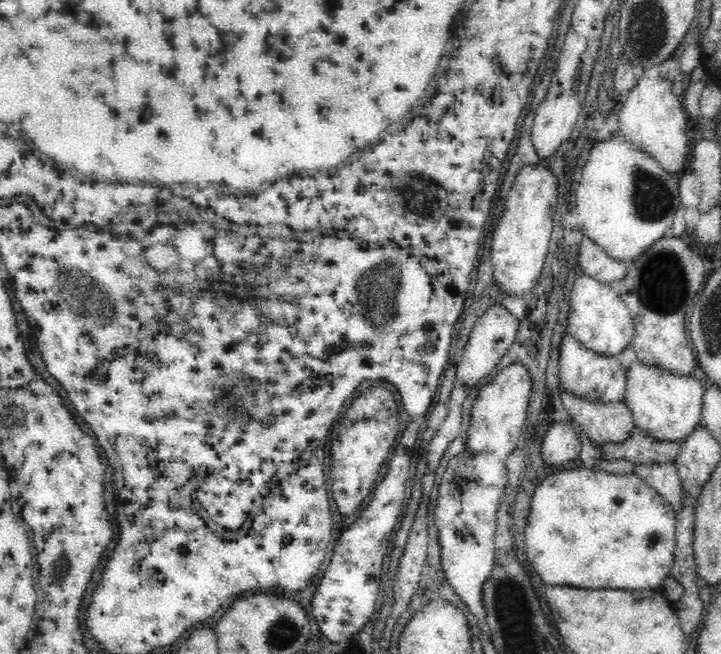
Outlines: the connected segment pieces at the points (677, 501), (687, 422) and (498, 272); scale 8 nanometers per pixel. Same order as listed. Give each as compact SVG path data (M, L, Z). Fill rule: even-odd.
M674 460L636 464L634 471L660 492L662 498L669 502L676 512L680 512L683 486Z
M639 358L624 370L625 402L632 412L635 426L645 430L652 438L684 442L686 436L698 426L702 411L702 396L705 382L698 381L688 374L678 374L663 366L647 364Z
M539 162L524 166L516 176L500 224L492 234L493 281L499 290L511 298L532 294L544 274L545 258L553 231L553 216L557 207L556 177L547 165Z

